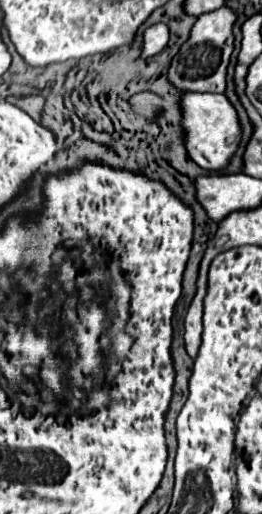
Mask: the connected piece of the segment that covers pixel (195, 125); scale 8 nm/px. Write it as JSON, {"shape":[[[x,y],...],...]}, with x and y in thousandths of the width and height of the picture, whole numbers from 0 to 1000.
{"shape":[[[710,181],[695,189],[695,243],[710,255],[710,290],[725,305],[786,333],[855,333],[908,294],[924,247],[893,204],[847,181]]]}

